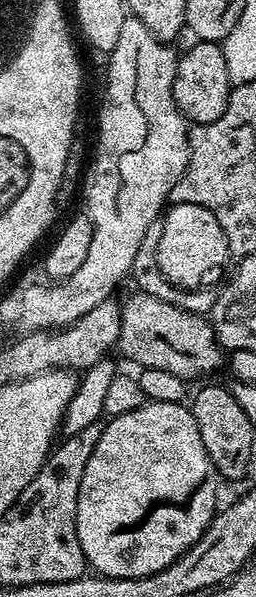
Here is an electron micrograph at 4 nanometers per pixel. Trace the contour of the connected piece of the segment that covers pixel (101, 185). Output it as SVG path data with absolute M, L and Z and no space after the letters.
M129 16L119 32L119 44L108 51L109 75L105 78L105 99L101 102L101 115L97 118L97 151L93 154L93 163L85 178L84 209L94 228L91 248L88 249L87 260L71 275L49 284L53 286L26 288L21 298L21 318L29 325L26 327L30 331L56 332L91 312L91 308L114 297L113 289L124 278L126 281L130 277L135 252L139 252L139 244L143 244L147 228L162 217L171 188L175 188L175 184L185 175L185 169L189 166L189 130L173 99L175 68L179 57L178 51L173 51L173 48L154 36L139 19Z

